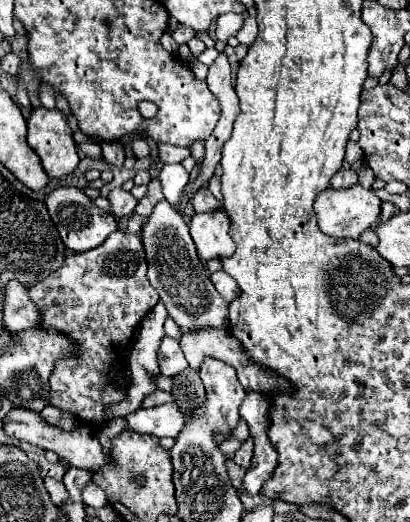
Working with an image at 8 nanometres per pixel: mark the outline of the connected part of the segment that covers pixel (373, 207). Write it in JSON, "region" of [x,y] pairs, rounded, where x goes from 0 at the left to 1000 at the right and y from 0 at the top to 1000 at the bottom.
{"region":[[[876,352],[856,356],[846,364],[812,364],[798,360],[773,383],[768,383],[768,406],[778,418],[778,437],[817,456],[861,456],[871,460],[895,437],[910,437],[924,425],[929,406],[929,383],[910,372],[910,364],[890,364]]]}

